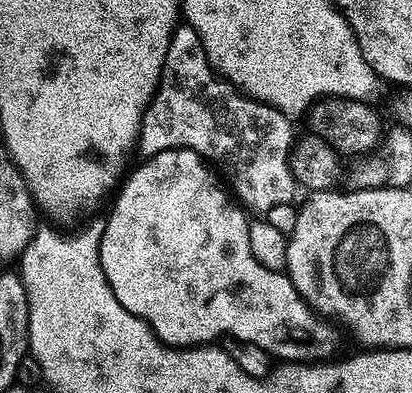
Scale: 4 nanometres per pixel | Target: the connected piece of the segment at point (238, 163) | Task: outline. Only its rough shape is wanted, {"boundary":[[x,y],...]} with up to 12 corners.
{"boundary":[[174,28],[137,150],[187,147],[247,212],[294,203],[296,134]]}

